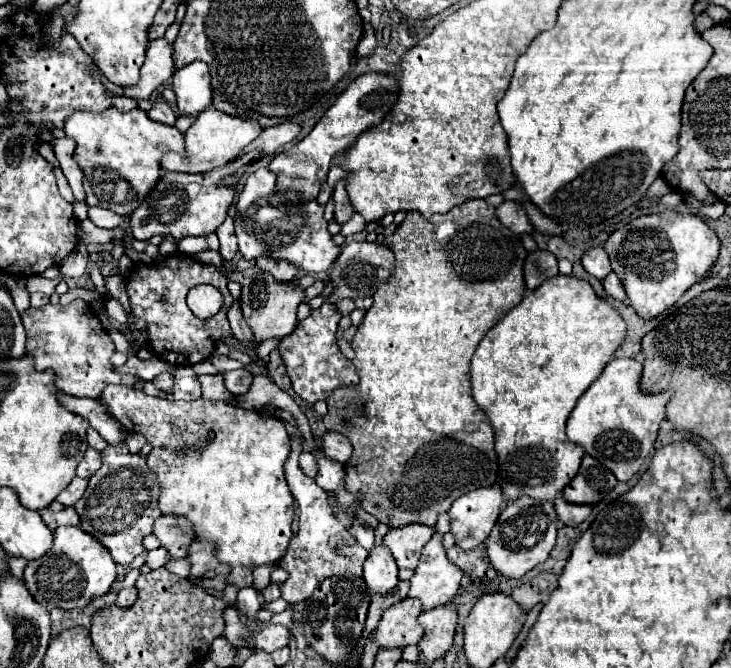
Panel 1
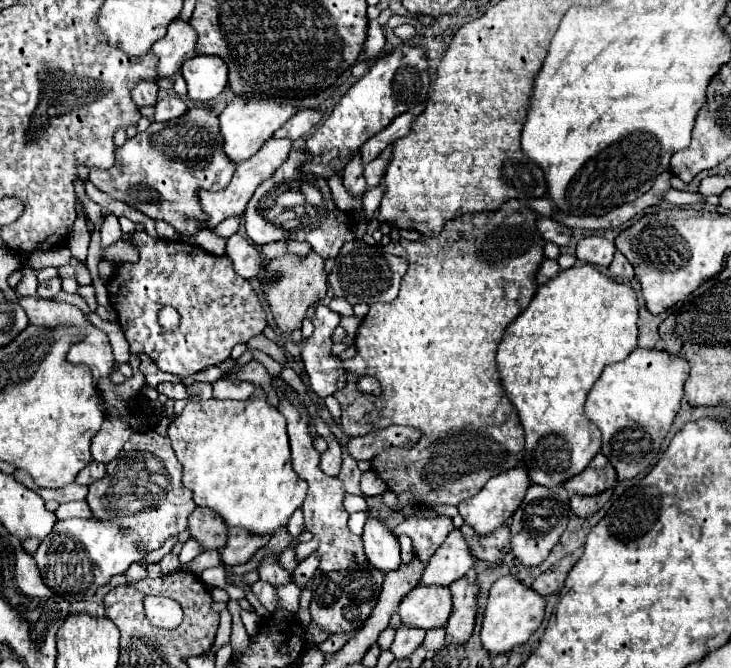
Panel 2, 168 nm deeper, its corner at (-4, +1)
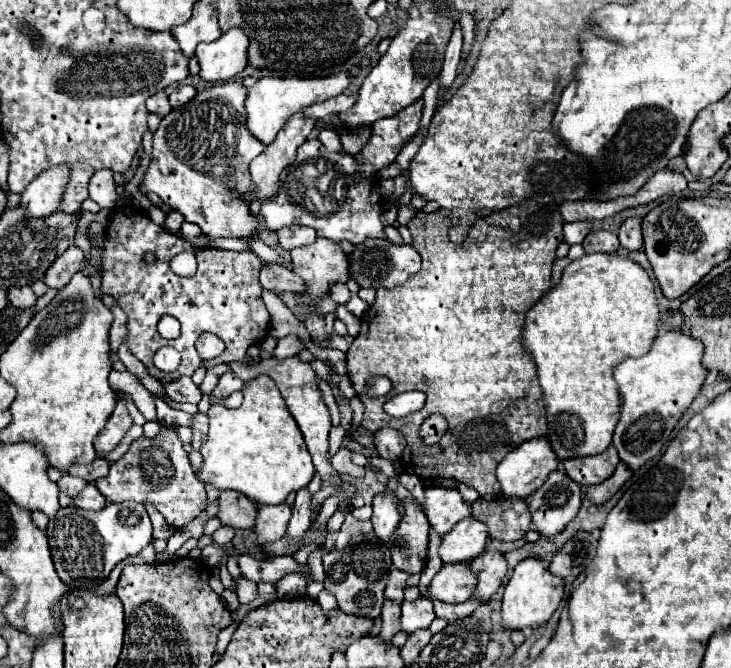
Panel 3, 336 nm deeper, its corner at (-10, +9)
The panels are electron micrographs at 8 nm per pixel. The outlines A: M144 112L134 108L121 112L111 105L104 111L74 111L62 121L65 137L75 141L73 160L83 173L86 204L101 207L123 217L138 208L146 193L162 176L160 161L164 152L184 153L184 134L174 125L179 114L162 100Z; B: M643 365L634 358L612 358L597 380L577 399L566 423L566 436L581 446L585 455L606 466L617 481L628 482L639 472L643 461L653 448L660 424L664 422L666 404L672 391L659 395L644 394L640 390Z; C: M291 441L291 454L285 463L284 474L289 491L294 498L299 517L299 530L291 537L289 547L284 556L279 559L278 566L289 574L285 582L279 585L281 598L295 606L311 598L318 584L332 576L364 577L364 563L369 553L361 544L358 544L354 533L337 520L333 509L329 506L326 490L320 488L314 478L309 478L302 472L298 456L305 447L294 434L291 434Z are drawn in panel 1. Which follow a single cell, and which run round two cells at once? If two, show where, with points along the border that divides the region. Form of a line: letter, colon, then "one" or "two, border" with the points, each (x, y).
A: two, border (146, 115), (160, 121), (173, 125)
B: one
C: one

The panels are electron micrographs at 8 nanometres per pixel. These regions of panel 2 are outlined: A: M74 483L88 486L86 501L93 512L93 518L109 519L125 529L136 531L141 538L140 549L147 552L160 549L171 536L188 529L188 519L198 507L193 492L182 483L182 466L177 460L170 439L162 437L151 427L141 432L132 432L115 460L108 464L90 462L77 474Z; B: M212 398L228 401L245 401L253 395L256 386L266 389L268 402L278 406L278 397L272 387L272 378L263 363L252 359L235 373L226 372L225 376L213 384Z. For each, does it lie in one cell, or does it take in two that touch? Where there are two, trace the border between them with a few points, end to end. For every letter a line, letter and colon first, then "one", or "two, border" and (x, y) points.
A: two, border (106, 464), (105, 473), (98, 480), (87, 485)
B: two, border (225, 376), (248, 380), (255, 386)

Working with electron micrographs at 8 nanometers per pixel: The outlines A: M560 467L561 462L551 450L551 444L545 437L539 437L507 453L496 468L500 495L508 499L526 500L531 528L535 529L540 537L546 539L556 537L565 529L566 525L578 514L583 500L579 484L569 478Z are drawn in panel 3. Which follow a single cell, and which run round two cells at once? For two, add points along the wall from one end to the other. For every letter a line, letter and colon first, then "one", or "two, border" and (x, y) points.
A: two, border (560, 468), (553, 470), (546, 477), (545, 481), (526, 499)

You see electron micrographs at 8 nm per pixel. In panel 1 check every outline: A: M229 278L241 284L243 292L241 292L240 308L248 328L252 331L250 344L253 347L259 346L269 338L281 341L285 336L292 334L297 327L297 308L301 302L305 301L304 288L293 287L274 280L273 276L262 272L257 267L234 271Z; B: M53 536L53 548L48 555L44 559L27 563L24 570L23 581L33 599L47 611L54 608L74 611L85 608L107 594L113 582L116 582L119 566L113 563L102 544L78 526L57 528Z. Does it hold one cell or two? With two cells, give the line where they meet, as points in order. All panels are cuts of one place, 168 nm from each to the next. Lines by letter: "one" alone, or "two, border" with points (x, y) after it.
A: one
B: one

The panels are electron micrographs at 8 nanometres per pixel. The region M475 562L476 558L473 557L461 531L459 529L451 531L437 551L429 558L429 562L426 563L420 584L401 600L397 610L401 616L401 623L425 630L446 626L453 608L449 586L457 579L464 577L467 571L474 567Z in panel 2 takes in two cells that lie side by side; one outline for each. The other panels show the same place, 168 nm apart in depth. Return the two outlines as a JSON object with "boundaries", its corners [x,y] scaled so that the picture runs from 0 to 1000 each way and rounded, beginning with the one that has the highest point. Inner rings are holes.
{"boundaries":[[[[622,792],[587,835],[575,874],[614,879],[625,867],[635,864],[648,849],[650,841],[651,835],[647,834],[631,795]]],[[[570,876],[544,910],[549,933],[581,943],[610,937],[620,910],[614,879]]]]}

